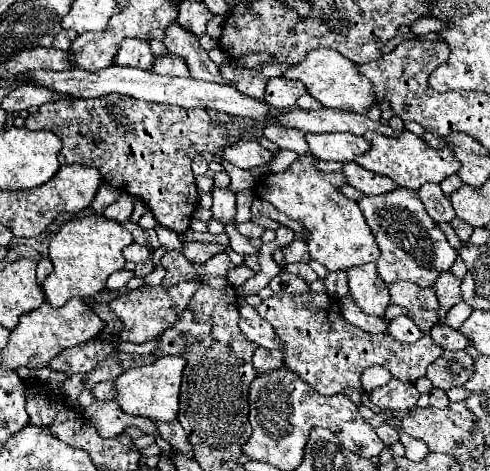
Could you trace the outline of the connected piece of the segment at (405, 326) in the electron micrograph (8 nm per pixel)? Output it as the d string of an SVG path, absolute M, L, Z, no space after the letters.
M398 316L398 318L394 318L390 324L388 324L388 330L390 330L390 334L398 340L398 342L402 342L402 344L414 344L416 340L420 340L424 334L418 330L418 326L410 320L410 318L406 318L406 316Z

